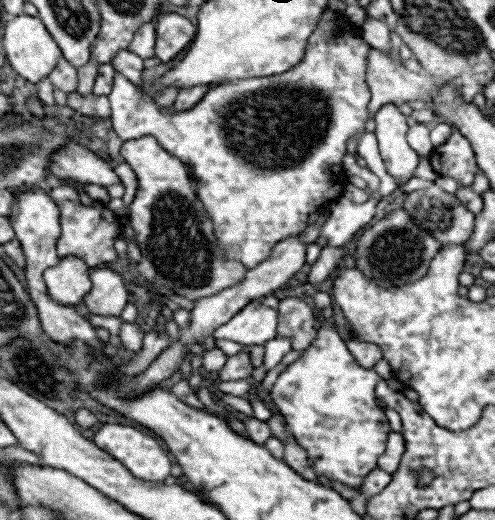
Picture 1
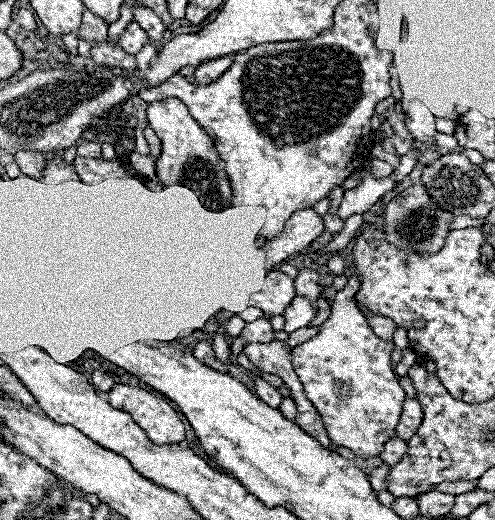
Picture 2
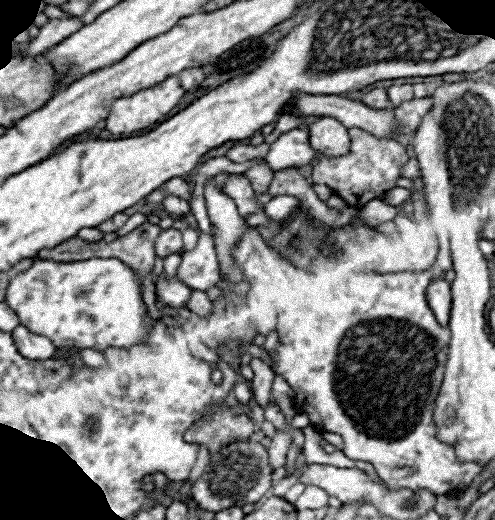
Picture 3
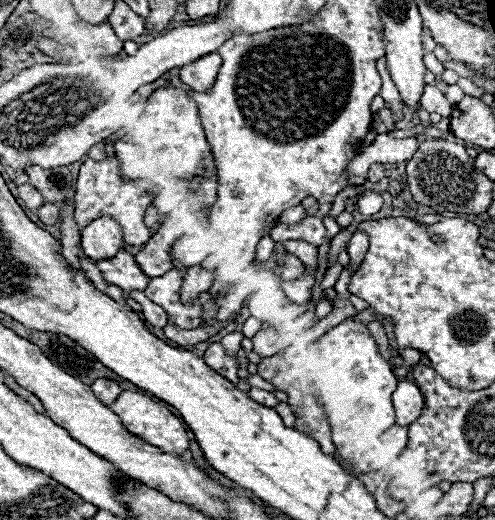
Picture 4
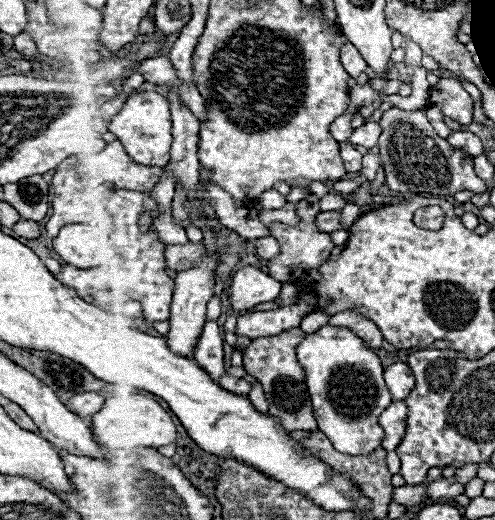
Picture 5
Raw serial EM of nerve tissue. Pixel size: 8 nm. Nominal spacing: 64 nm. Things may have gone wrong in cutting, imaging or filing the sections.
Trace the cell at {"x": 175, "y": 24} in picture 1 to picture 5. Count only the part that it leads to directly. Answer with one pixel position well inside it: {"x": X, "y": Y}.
{"x": 173, "y": 10}

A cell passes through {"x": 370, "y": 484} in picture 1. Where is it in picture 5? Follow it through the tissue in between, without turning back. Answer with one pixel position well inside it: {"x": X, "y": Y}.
{"x": 395, "y": 419}

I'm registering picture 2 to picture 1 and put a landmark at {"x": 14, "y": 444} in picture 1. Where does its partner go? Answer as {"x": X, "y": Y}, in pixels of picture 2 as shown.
{"x": 30, "y": 402}

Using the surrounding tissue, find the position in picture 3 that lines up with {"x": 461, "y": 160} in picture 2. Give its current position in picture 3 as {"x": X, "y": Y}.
{"x": 254, "y": 493}

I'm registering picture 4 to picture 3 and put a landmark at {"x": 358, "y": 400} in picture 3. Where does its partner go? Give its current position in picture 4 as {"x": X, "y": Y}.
{"x": 328, "y": 99}

